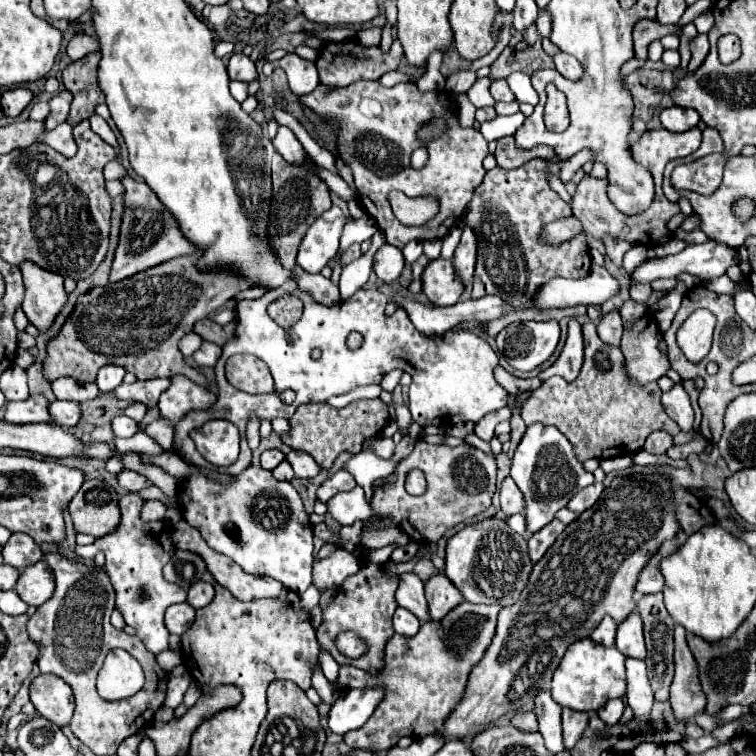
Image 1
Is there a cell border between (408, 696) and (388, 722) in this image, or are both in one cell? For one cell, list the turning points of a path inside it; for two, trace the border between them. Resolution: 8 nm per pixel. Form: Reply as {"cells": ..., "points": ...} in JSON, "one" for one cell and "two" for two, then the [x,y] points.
{"cells":"one","points":[[398,715]]}

